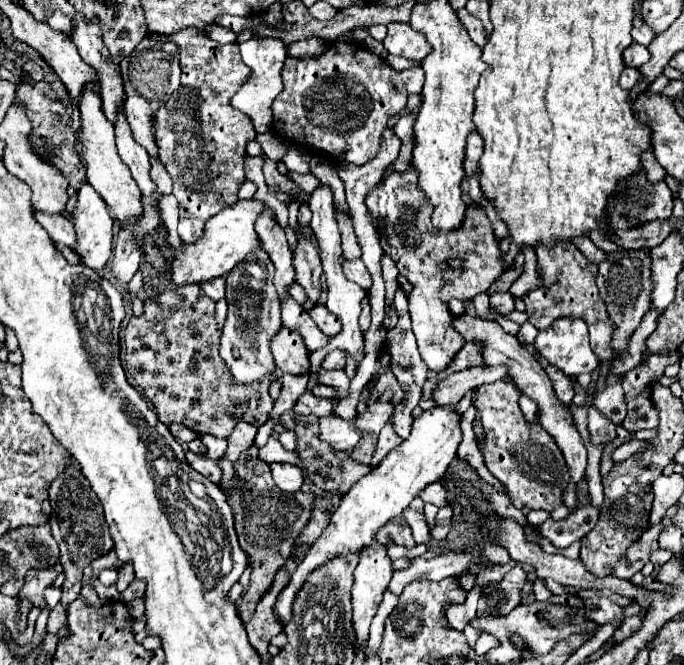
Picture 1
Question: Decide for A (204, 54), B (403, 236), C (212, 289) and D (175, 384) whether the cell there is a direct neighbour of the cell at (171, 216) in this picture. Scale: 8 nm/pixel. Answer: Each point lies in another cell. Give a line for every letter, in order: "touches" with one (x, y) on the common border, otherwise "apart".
A: touches (178, 218)
B: apart
C: apart
D: apart

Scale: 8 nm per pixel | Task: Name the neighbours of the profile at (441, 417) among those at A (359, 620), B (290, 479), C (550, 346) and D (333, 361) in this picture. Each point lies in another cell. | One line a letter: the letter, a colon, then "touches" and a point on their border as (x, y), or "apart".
A: touches (366, 546)
B: apart
C: apart
D: apart

